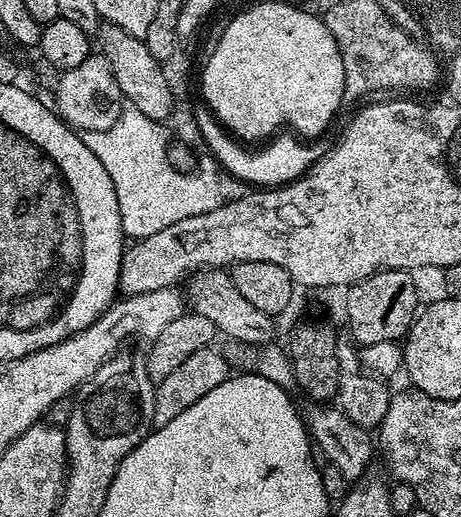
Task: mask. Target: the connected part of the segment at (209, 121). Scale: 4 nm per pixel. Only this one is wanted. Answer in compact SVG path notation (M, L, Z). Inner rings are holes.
M200 104L192 109L194 118L201 131L201 142L207 146L206 151L218 161L220 167L253 186L265 188L282 186L306 175L325 153L331 149L330 141L325 138L317 138L311 141L302 140L293 134L281 134L262 145L259 150L247 150L240 141L237 141L216 119L214 113L205 104Z

